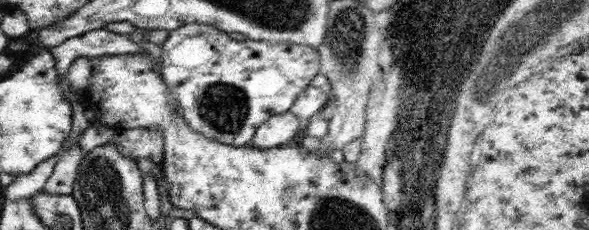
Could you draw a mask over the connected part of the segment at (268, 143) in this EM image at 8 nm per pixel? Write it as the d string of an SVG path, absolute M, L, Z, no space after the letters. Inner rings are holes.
M290 112L271 117L266 124L257 129L250 147L264 151L290 146L294 137L298 135L298 127L298 118Z

